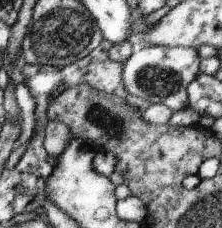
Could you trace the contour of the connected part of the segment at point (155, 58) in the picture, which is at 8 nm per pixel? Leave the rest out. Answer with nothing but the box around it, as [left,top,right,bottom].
[121,45,200,112]

